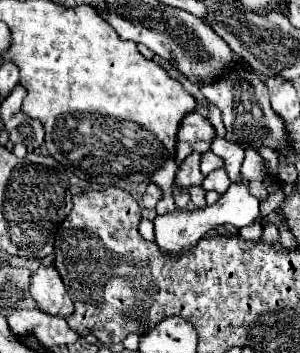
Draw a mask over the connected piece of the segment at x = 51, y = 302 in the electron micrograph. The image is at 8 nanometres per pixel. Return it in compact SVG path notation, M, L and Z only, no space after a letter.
M54 261L42 263L40 269L32 275L30 295L34 297L40 311L44 313L68 317L74 311L74 303L68 297L68 291L60 279L60 273L54 267Z

